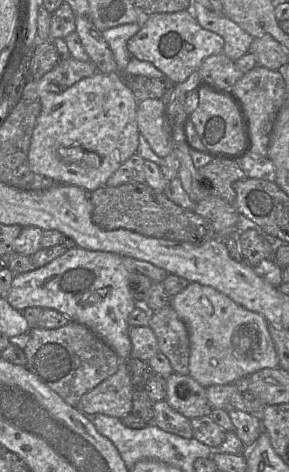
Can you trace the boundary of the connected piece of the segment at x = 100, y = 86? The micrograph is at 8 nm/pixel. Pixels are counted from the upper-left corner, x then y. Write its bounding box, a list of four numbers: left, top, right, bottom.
[28,72,139,192]

